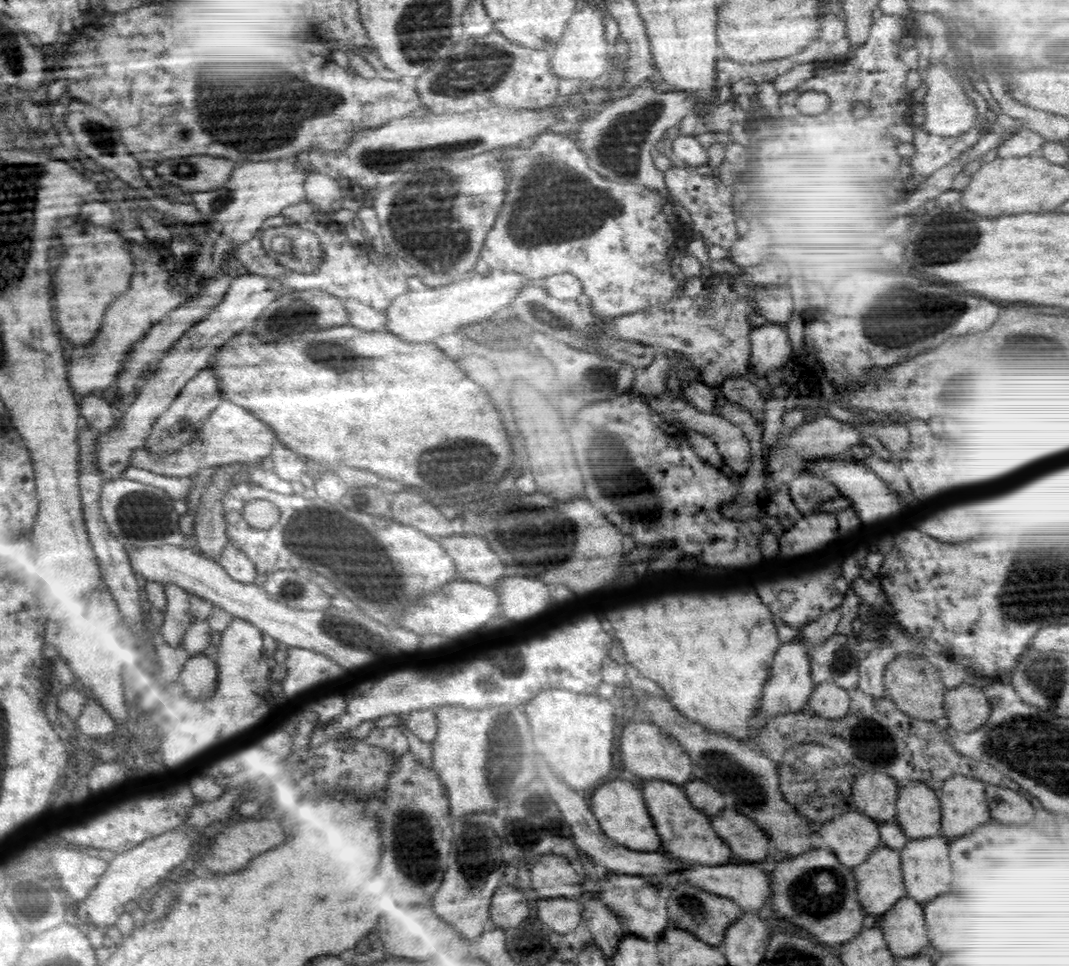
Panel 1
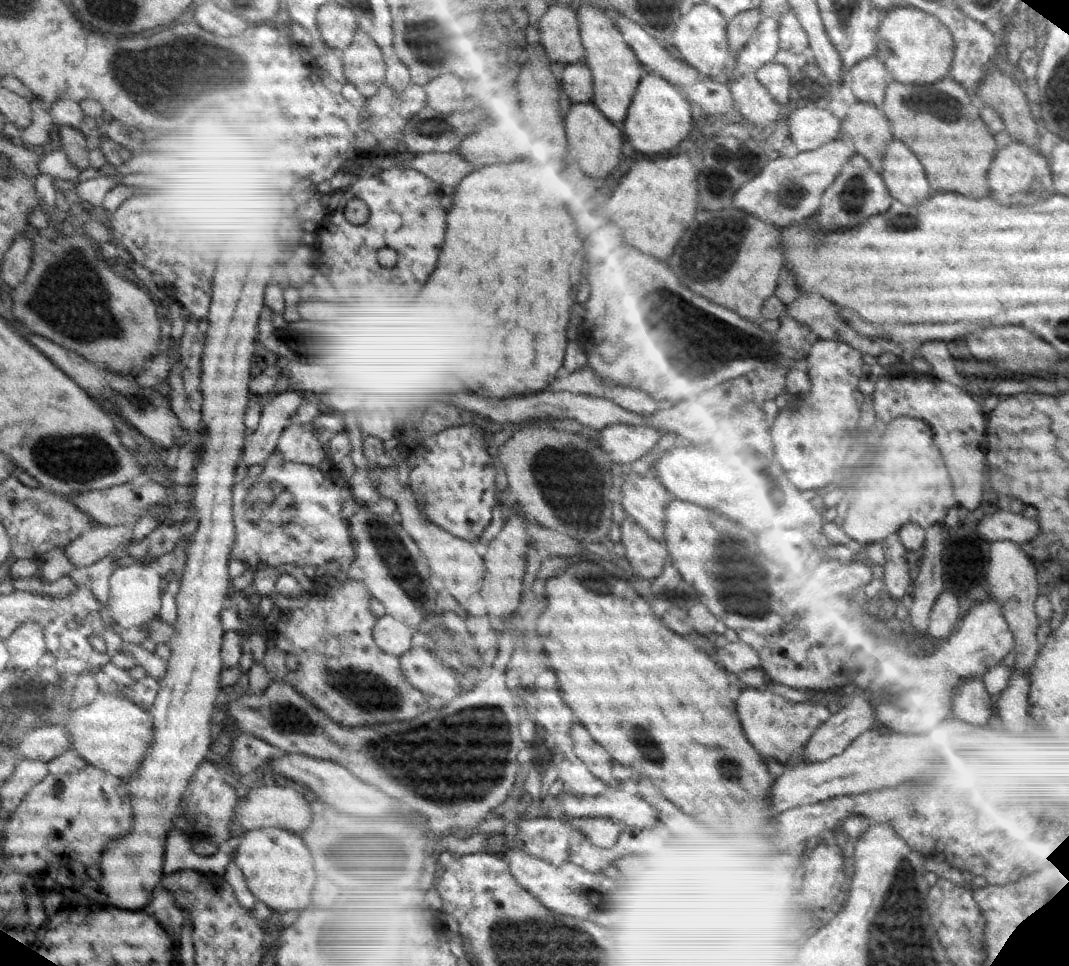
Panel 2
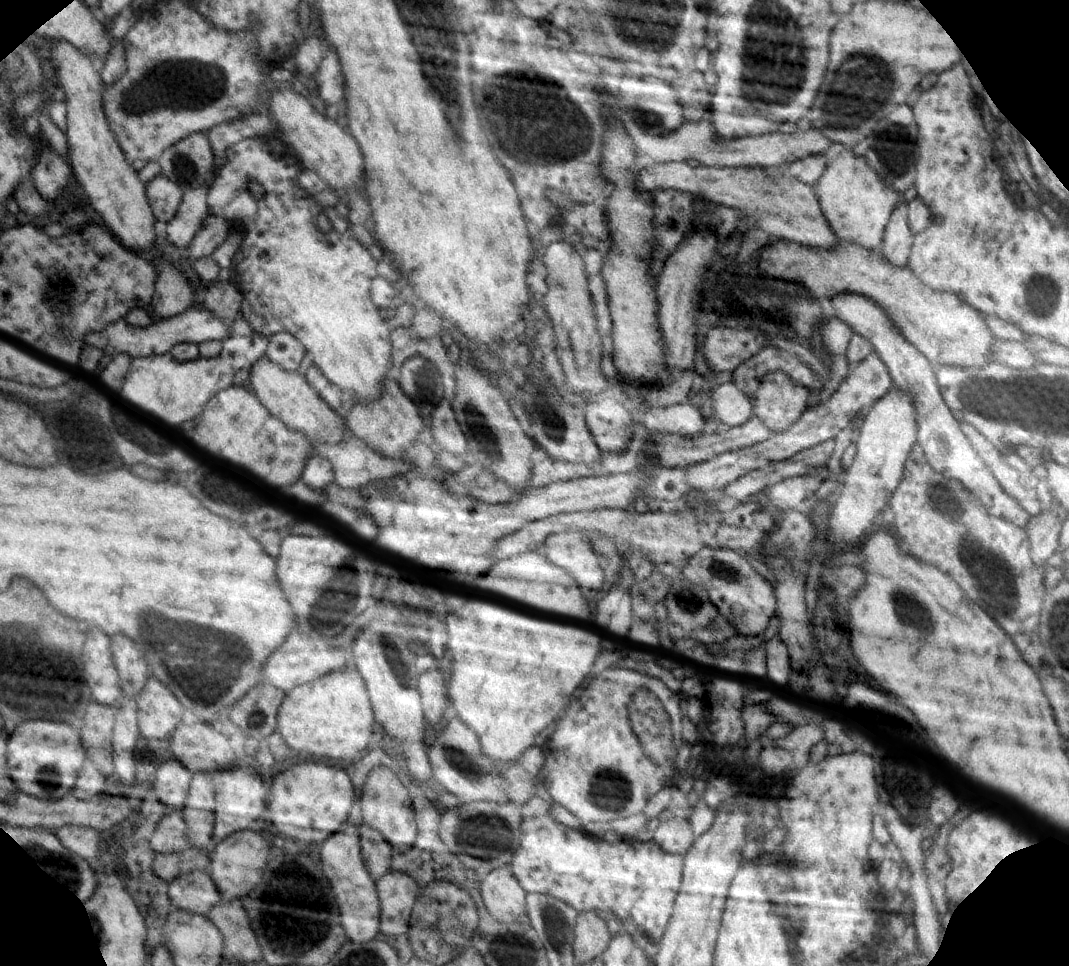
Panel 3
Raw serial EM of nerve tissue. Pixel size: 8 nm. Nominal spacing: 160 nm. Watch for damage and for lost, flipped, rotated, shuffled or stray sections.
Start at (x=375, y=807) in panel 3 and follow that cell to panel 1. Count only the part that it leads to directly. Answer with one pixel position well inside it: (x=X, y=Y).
(x=647, y=751)

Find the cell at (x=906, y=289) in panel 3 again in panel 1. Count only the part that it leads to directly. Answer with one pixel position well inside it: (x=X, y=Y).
(x=767, y=24)

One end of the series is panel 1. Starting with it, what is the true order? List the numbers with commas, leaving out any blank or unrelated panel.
1, 2, 3

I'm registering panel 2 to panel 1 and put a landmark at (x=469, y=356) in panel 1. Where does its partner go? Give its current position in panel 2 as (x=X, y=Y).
(x=512, y=643)

